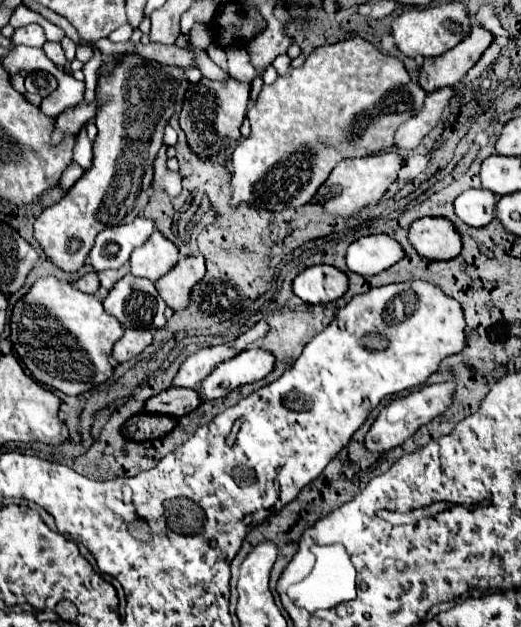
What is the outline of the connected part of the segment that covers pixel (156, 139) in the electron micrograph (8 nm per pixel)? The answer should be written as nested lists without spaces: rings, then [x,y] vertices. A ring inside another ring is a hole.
[[[125,52],[119,56],[117,66],[99,76],[97,80],[97,112],[95,126],[99,128],[97,140],[93,142],[93,166],[87,170],[61,198],[55,206],[43,210],[43,214],[33,224],[33,234],[39,246],[43,248],[47,260],[59,266],[65,272],[77,272],[93,248],[95,236],[113,226],[133,222],[145,208],[149,200],[149,188],[153,180],[153,160],[163,146],[163,130],[169,118],[175,112],[175,106],[183,100],[185,90],[189,88],[189,80],[185,78],[185,70],[181,66],[159,64],[155,60],[145,60],[137,52]]]

